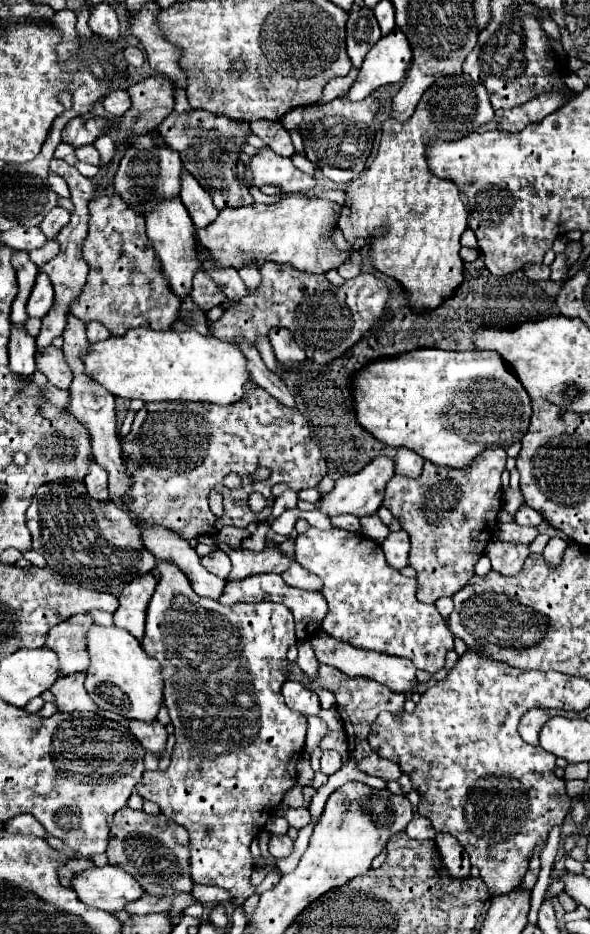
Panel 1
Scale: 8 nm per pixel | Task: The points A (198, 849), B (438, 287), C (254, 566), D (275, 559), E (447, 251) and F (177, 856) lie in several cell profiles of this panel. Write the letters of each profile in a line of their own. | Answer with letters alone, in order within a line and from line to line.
A
B E
C D
F

